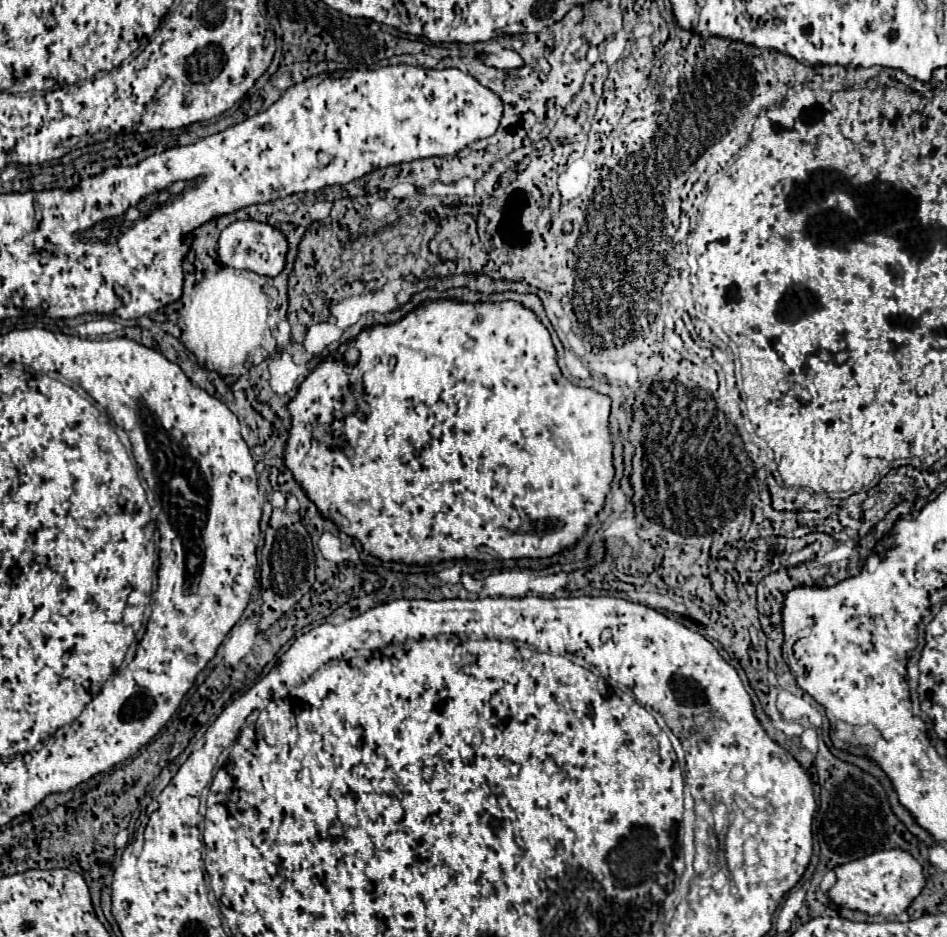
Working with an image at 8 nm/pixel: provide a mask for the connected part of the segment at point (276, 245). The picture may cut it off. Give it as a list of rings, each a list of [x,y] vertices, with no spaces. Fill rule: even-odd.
[[[235,221],[221,231],[219,237],[219,259],[235,269],[249,269],[265,277],[277,277],[287,263],[289,243],[285,235],[267,223],[259,221]]]

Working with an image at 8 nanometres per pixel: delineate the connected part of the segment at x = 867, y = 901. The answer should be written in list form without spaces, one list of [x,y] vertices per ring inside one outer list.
[[[901,849],[871,853],[867,857],[849,861],[847,865],[837,865],[833,871],[837,875],[837,883],[827,893],[829,901],[833,905],[843,905],[845,909],[863,911],[871,917],[879,915],[889,918],[907,911],[911,901],[925,887],[925,877],[919,861]]]

